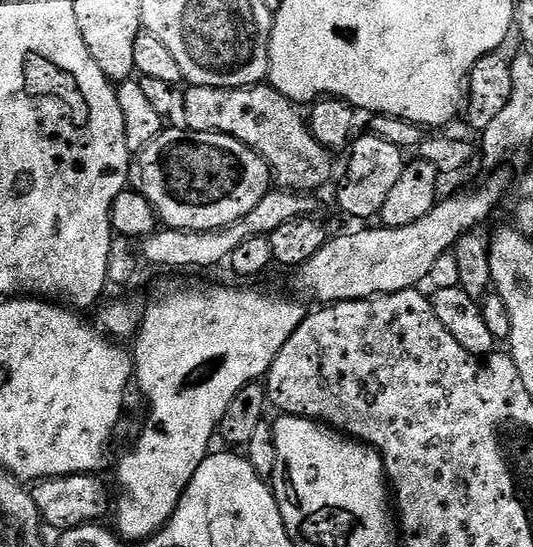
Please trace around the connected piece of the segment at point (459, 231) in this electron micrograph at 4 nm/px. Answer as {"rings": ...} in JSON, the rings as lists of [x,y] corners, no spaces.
{"rings":[[[502,173],[493,174],[496,176],[475,191],[462,191],[447,199],[445,196],[434,204],[428,214],[420,217],[420,221],[412,221],[412,225],[375,225],[371,231],[354,231],[351,235],[327,238],[320,253],[293,272],[294,287],[299,291],[297,294],[319,299],[319,304],[329,305],[417,288],[421,279],[430,279],[430,270],[438,266],[440,257],[455,246],[463,233],[481,228],[481,223],[493,213],[494,206],[506,191],[506,179],[498,174]]]}

